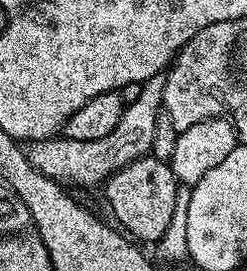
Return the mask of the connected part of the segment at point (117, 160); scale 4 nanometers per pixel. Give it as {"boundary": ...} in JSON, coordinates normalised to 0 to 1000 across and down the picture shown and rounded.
{"boundary":[[[652,277],[575,299],[567,347],[498,395],[486,454],[470,461],[470,480],[453,480],[453,494],[437,494],[437,509],[389,509],[377,524],[308,524],[263,509],[146,517],[101,550],[113,598],[130,598],[162,642],[287,697],[425,683],[429,661],[470,627],[607,561],[615,509],[632,509],[632,450],[660,410],[656,351],[668,314],[668,292]]]}

